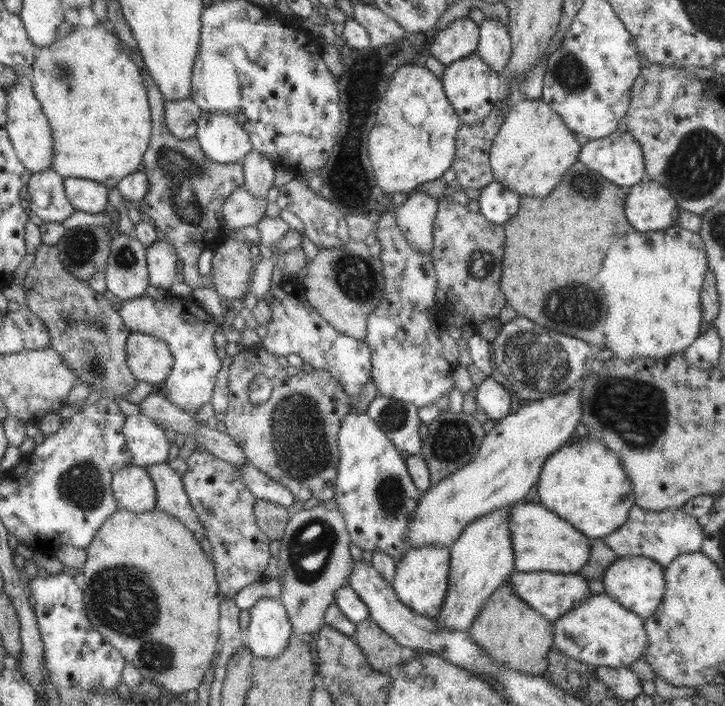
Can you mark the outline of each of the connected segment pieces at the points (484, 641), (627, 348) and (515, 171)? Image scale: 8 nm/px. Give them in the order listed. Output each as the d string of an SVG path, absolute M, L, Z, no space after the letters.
M509 579L487 599L469 630L474 641L486 651L486 655L490 656L496 665L509 665L510 668L528 675L546 674L548 654L554 644L553 623L519 598Z
M676 224L662 230L631 232L614 242L598 272L598 282L608 306L601 327L605 332L605 346L612 350L613 356L622 360L664 358L688 348L700 335L703 321L700 290L708 269L705 244L699 233Z
M524 98L505 114L490 148L490 167L494 181L502 183L502 187L518 193L520 197L544 198L554 191L566 172L579 161L580 149L574 132L564 124L559 114L541 99Z

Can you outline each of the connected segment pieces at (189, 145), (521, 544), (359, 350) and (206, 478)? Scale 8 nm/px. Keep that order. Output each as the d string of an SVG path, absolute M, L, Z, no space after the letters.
M147 67L144 76L147 99L151 112L151 139L142 160L140 171L148 176L148 194L140 201L139 212L154 227L167 236L183 264L182 280L193 289L213 288L213 283L200 274L198 261L201 252L210 245L225 239L226 221L221 208L228 196L244 185L244 170L240 163L220 164L205 156L194 136L191 139L176 138L165 123L163 94L154 84Z
M516 503L509 514L509 535L513 544L515 571L576 573L588 563L590 538L541 504Z
M293 277L272 285L266 304L272 311L267 336L261 339L266 352L286 357L289 354L298 354L304 364L330 372L346 393L357 398L371 376L371 354L365 341L340 334L326 322L306 300L302 282Z
M197 447L186 460L187 469L181 476L183 487L198 515L210 542L220 595L234 599L244 586L267 580L264 574L270 560L270 542L257 525L253 511L257 498L242 480L241 472L229 462Z

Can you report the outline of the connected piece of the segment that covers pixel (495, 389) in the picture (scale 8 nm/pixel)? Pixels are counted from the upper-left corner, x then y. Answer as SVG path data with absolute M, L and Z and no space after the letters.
M488 376L478 386L476 402L479 410L485 412L495 422L511 413L510 396L511 393L502 384Z

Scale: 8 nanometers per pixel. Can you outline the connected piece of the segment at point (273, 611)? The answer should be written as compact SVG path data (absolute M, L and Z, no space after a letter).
M260 598L249 612L247 648L250 653L258 658L278 658L285 652L293 634L293 626L281 600Z

